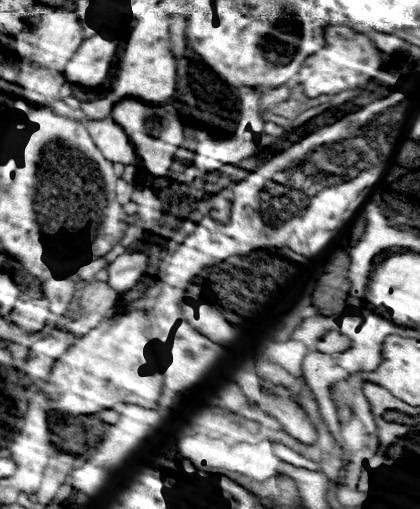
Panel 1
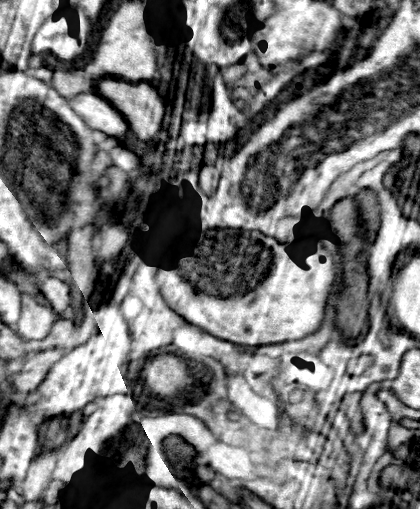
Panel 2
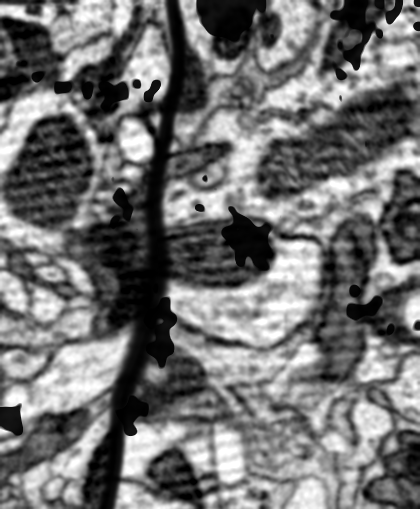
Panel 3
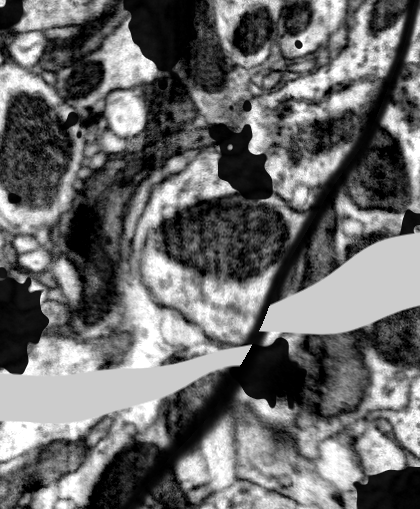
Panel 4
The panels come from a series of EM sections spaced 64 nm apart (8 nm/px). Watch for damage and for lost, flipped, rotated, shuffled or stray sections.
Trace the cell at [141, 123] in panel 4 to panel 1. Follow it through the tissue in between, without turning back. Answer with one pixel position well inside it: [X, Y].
[115, 144]

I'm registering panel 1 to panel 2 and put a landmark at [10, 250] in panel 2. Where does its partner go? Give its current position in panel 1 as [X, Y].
[12, 251]

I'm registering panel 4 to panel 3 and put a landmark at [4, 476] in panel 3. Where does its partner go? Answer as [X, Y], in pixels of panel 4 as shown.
[16, 492]

